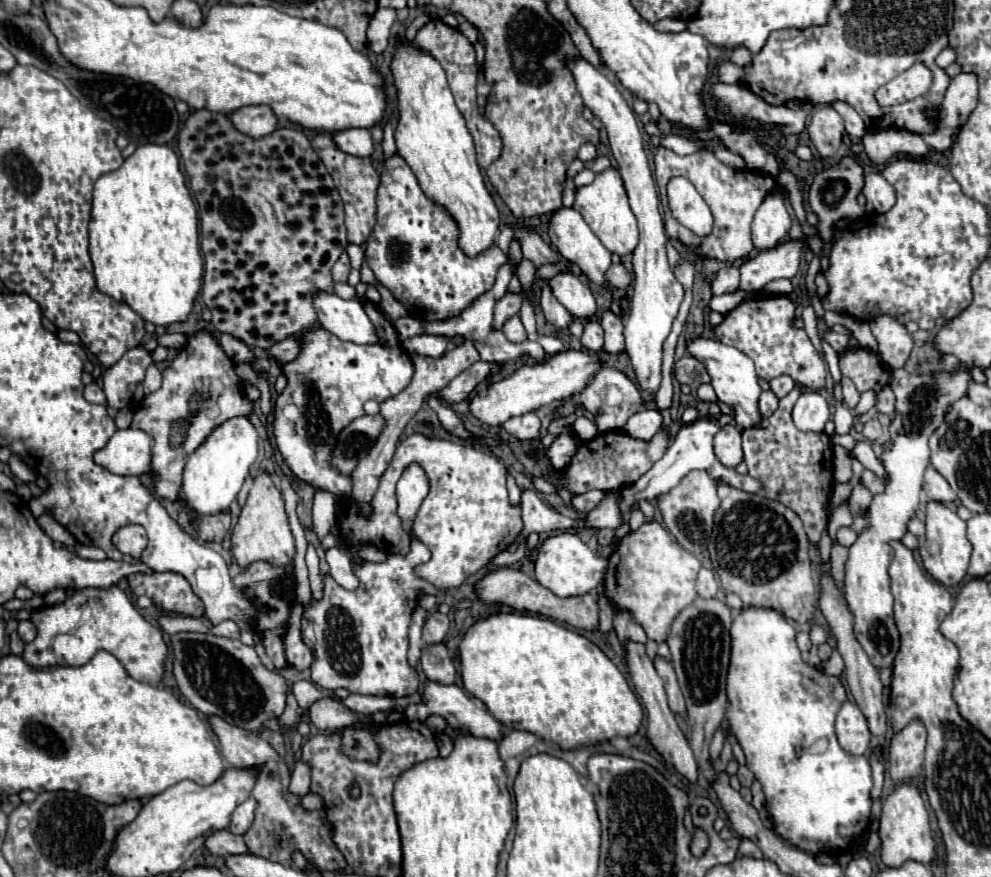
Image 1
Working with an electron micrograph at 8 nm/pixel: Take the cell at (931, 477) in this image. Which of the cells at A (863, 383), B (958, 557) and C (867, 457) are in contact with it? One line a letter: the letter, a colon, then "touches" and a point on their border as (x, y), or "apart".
A: apart
B: touches (939, 501)
C: apart

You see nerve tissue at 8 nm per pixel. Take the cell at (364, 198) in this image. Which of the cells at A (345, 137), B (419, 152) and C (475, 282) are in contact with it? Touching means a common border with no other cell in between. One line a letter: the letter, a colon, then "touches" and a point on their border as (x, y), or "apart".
A: touches (346, 152)
B: apart
C: touches (375, 208)

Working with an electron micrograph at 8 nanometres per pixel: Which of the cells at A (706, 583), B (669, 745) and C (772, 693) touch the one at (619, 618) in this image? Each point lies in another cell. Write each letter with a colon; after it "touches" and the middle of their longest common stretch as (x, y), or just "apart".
A: apart
B: touches (633, 642)
C: apart

